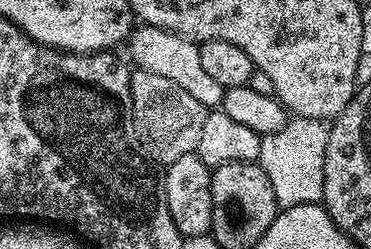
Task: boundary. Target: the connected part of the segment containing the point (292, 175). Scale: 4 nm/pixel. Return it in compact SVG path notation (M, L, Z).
M295 117L288 120L279 131L262 138L257 162L269 177L275 199L282 208L319 203L322 200L328 130L328 126L322 120Z

